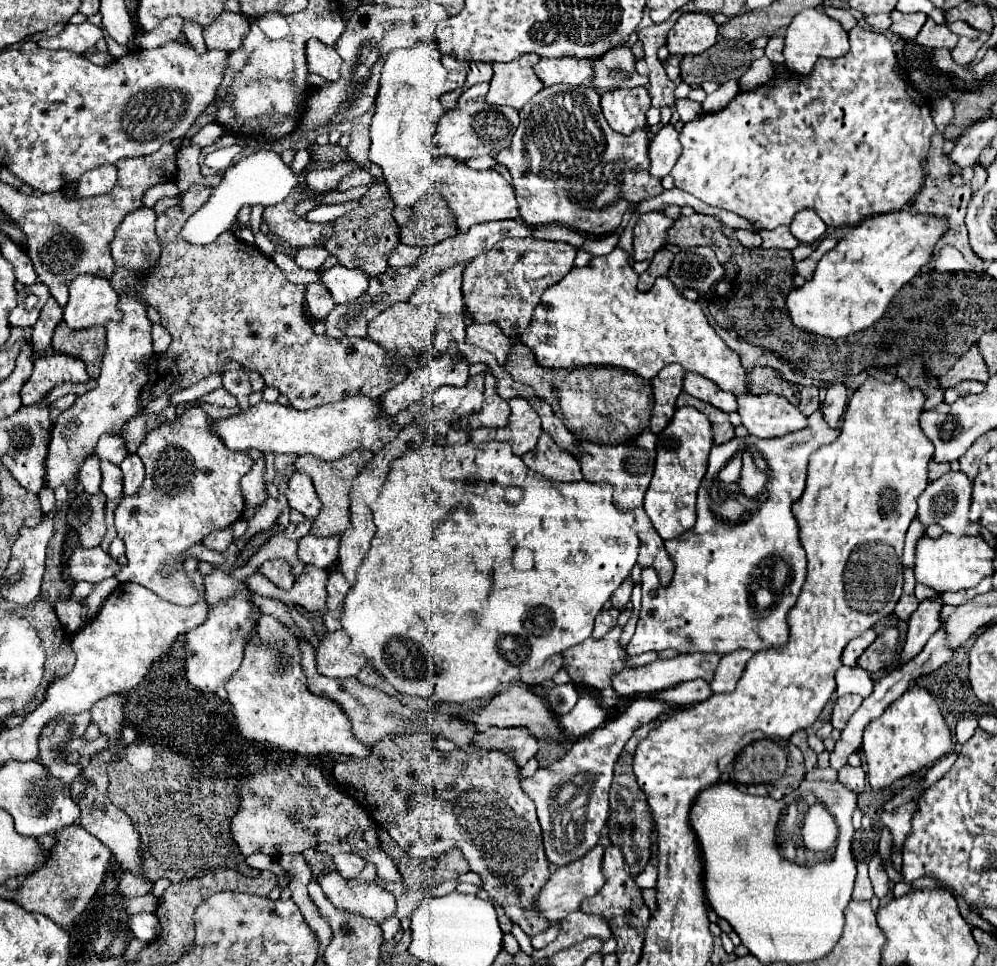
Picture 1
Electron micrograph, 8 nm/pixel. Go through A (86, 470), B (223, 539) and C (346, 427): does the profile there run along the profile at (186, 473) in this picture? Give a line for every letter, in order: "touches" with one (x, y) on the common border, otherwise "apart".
A: apart
B: touches (214, 531)
C: touches (222, 441)

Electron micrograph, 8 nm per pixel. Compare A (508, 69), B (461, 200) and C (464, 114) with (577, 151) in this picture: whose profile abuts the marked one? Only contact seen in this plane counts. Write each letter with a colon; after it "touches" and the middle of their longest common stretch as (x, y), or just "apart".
A: touches (530, 99)
B: touches (516, 200)
C: touches (511, 138)

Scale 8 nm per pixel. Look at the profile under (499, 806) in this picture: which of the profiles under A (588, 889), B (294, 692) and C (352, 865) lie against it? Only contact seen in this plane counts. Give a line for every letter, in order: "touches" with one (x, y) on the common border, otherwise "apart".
A: touches (537, 895)
B: touches (363, 756)
C: apart

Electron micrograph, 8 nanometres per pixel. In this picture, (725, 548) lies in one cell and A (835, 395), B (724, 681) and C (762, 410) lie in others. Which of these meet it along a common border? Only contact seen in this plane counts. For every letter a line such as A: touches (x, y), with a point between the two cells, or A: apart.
A: touches (826, 421)
B: touches (739, 650)
C: touches (781, 436)

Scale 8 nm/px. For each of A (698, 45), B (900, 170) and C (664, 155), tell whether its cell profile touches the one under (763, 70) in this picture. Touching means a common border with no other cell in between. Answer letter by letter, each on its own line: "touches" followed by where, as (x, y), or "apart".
A: apart
B: touches (758, 86)
C: apart

